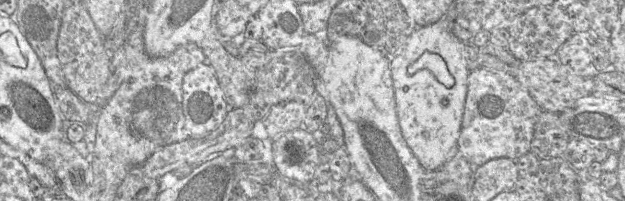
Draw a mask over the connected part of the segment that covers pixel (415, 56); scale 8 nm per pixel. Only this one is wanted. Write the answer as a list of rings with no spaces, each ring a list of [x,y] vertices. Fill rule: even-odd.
[[[445,18],[418,26],[390,66],[402,135],[425,171],[437,170],[458,149],[470,73],[464,43],[451,33]]]

